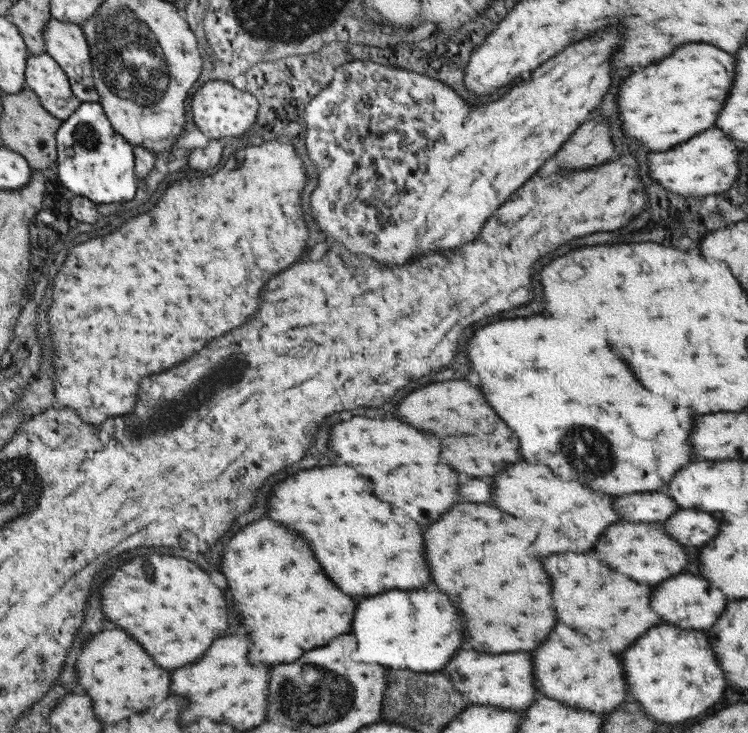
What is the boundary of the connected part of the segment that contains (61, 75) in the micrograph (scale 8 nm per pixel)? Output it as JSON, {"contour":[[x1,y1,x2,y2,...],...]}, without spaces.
{"contour":[[48,54,28,56,25,84,51,115,63,121,74,114,82,102,72,92,62,67]]}

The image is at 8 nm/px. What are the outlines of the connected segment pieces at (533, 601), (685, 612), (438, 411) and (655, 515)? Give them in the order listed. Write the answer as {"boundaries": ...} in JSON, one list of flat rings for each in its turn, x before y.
{"boundaries":[[[456,504,442,520,434,522,426,530,426,558,432,570,434,584,440,592,446,592,464,614,468,614,468,644,482,652,502,654,518,650,534,650,546,640,552,628,558,624,552,598,552,580,544,570,540,556,530,556,528,548,538,536,540,524,530,518,510,516,496,506,488,504]],[[690,574,672,576,664,584,658,584,654,590,654,610,658,610,662,620,666,620,668,624,676,624,680,628,694,628,694,630,710,628,726,610,726,604,728,598,724,592,710,586,708,580]],[[450,380,416,390,398,406,398,416,406,424,430,430,440,438,440,442,448,444,448,452,444,456,446,462,468,476,494,476,506,466,522,460,518,436,510,432,506,422,488,406,474,384]],[[663,490,614,498,614,511,626,522,658,522,664,523,674,512,681,508,674,499,667,496]]]}

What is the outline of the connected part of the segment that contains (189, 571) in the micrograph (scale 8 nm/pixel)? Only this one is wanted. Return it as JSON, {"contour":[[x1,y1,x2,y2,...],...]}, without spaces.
{"contour":[[144,556,120,566,102,586,104,614,148,650,162,668,174,670,200,660,210,644,228,630,230,602,210,576,186,558]]}

